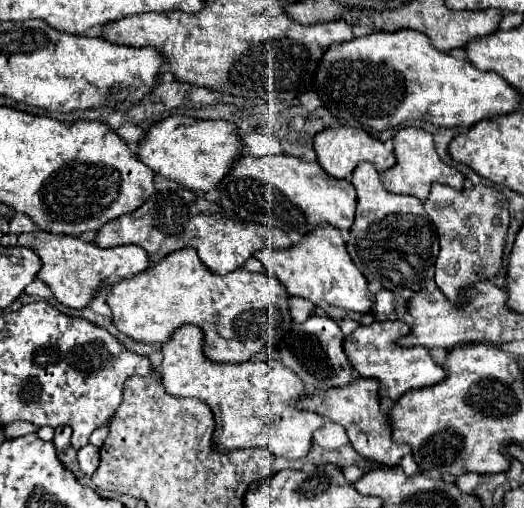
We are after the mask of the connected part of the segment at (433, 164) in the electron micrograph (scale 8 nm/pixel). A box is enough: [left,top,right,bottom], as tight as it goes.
[381,127,463,201]

